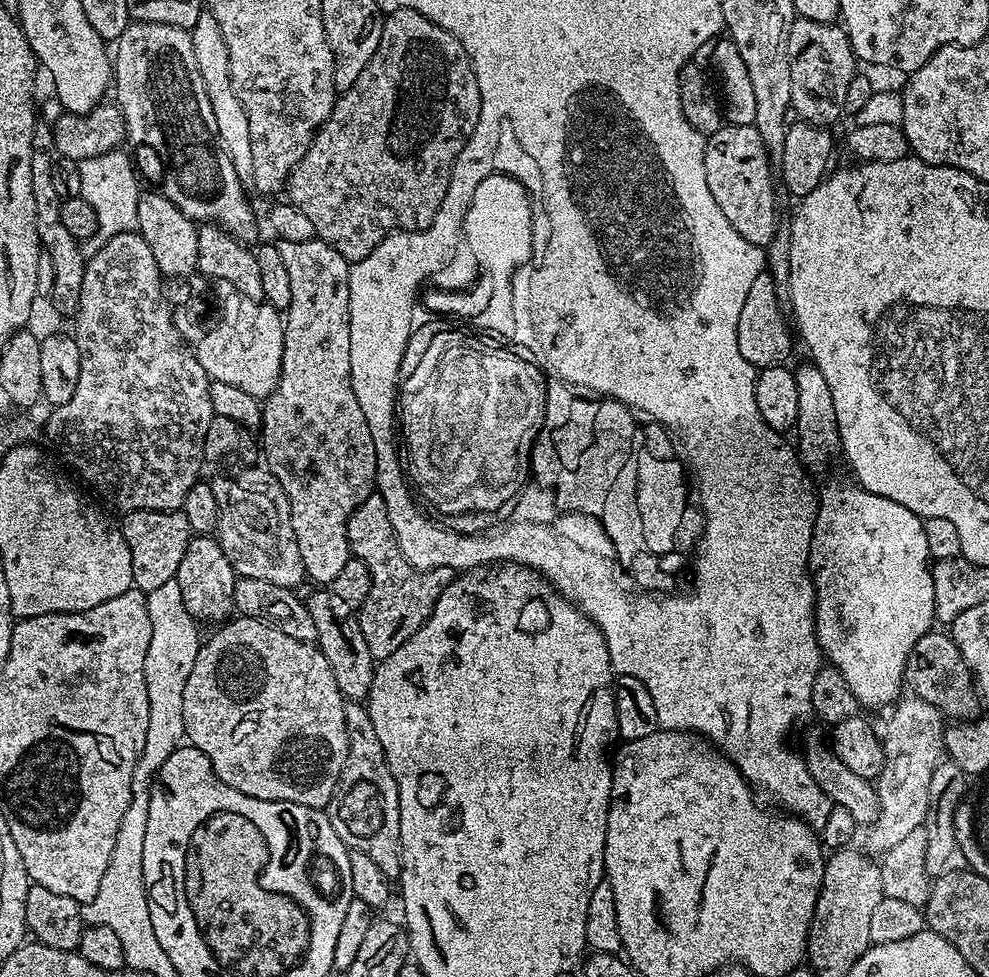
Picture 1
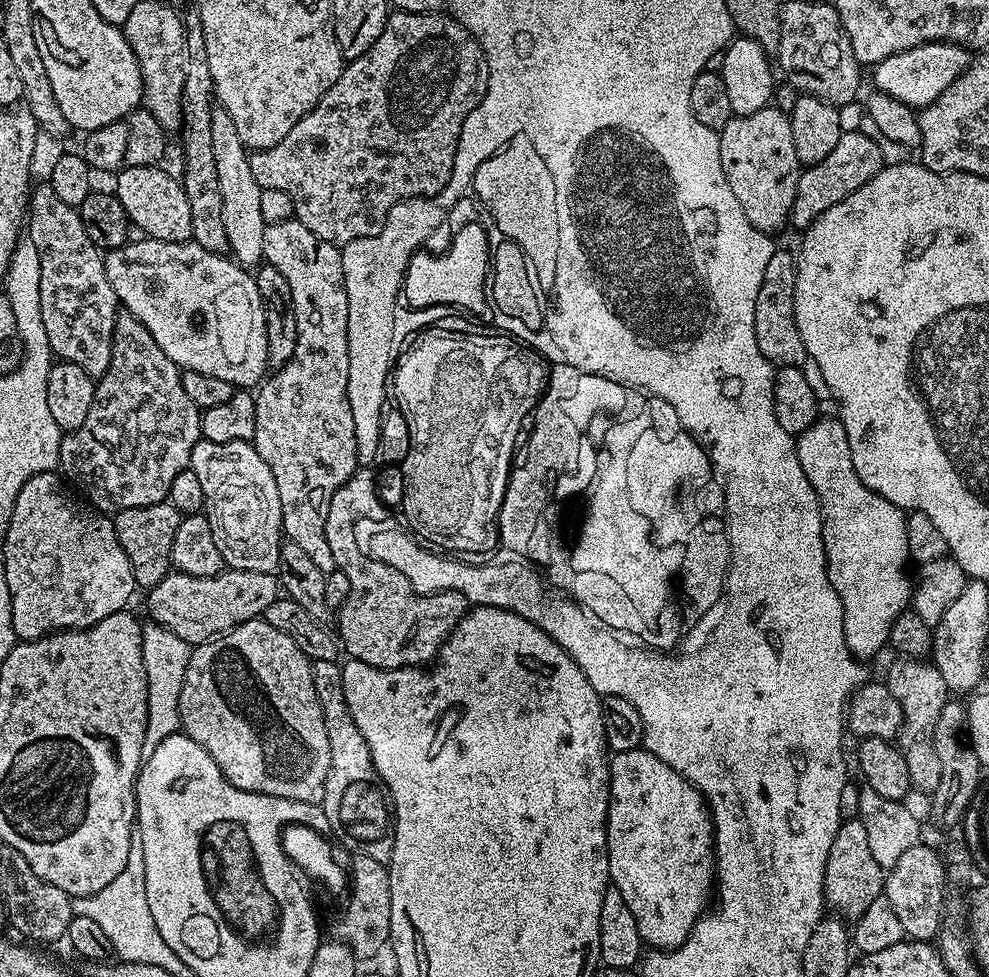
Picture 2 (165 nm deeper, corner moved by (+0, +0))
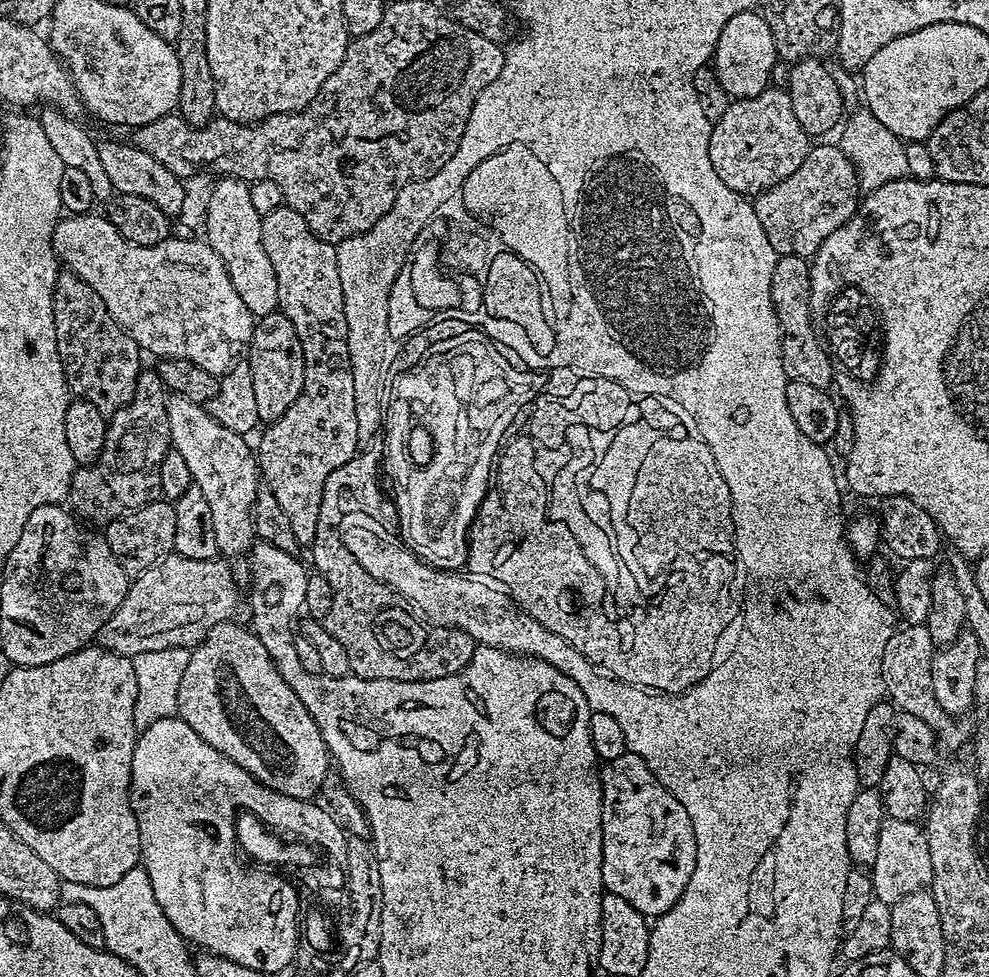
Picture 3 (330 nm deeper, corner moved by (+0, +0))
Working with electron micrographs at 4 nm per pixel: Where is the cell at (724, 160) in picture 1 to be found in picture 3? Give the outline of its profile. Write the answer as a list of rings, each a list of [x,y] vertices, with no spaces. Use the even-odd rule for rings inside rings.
[[[770,86],[754,98],[732,100],[722,118],[713,123],[710,162],[714,162],[714,174],[718,174],[730,190],[755,198],[782,182],[782,178],[794,174],[794,170],[806,162],[809,147],[810,138],[794,115],[790,94]]]

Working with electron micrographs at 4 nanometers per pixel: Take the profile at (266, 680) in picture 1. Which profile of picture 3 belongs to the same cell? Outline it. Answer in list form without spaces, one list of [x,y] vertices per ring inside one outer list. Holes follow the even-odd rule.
[[[227,622],[214,626],[203,643],[191,649],[192,657],[190,662],[186,662],[186,674],[182,674],[182,683],[178,685],[176,711],[180,719],[186,722],[186,726],[190,726],[190,730],[194,730],[194,734],[198,734],[198,738],[202,738],[202,742],[210,742],[210,746],[214,746],[214,750],[226,754],[226,758],[230,758],[242,770],[246,770],[258,782],[262,782],[262,786],[266,786],[278,794],[286,794],[290,798],[298,798],[299,800],[312,800],[319,797],[324,787],[324,781],[329,779],[330,776],[330,757],[326,742],[322,738],[314,718],[310,718],[306,706],[302,706],[302,698],[298,698],[298,694],[294,694],[294,690],[290,690],[290,686],[286,686],[282,674],[278,674],[266,646],[262,646],[262,642],[256,637],[251,627],[244,625],[243,628],[242,625],[234,623]]]

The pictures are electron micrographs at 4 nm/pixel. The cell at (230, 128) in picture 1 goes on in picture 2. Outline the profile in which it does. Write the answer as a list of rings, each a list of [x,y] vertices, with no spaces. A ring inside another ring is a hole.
[[[213,107],[210,114],[210,138],[214,145],[214,166],[218,170],[218,186],[222,189],[222,222],[226,225],[228,249],[231,259],[252,270],[264,260],[262,234],[265,222],[262,218],[262,194],[264,189],[254,182],[250,174],[250,152],[244,147],[238,129],[230,114],[222,107]]]

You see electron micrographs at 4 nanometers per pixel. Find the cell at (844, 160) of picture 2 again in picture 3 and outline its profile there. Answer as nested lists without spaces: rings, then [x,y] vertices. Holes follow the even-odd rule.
[[[820,142],[817,146],[809,147],[806,154],[806,162],[802,162],[802,166],[798,166],[798,170],[794,170],[794,174],[790,174],[786,178],[782,178],[782,182],[778,182],[774,187],[767,188],[766,191],[755,197],[754,207],[758,214],[758,222],[762,222],[762,230],[766,230],[766,238],[770,238],[770,246],[774,246],[777,257],[782,256],[802,256],[811,258],[815,256],[816,251],[822,246],[822,242],[826,242],[826,238],[830,238],[830,234],[834,234],[834,230],[838,230],[838,226],[842,226],[854,213],[862,199],[862,189],[860,179],[856,176],[856,167],[850,162],[850,158],[846,158],[846,154],[835,143],[824,144],[828,142]]]

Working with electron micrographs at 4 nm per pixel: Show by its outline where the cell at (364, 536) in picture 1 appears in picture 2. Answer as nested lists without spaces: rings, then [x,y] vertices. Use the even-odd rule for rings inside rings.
[[[357,467],[355,474],[334,494],[326,514],[330,554],[334,554],[338,571],[350,578],[350,594],[338,610],[338,640],[351,659],[366,662],[372,668],[424,666],[440,655],[440,648],[456,629],[456,623],[470,610],[470,605],[462,593],[454,590],[435,592],[432,596],[418,595],[394,566],[373,560],[362,547],[362,540],[356,537],[356,519],[380,512],[376,480],[368,468],[371,467]]]

